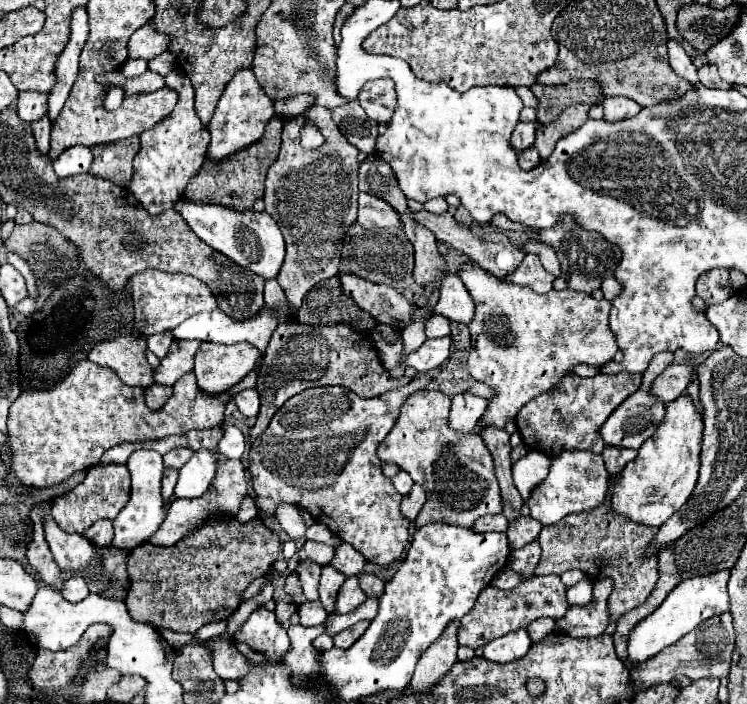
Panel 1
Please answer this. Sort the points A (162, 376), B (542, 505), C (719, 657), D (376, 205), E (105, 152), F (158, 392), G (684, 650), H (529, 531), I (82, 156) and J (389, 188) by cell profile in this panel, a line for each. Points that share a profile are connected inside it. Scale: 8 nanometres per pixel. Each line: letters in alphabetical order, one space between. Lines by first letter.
A
B
C G
D
E
F
H
I
J

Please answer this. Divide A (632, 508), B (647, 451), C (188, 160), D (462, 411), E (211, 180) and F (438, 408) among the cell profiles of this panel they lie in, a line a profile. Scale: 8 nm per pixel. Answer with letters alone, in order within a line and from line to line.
A B
C
D
E
F

